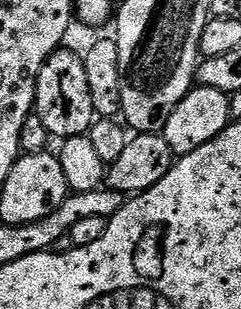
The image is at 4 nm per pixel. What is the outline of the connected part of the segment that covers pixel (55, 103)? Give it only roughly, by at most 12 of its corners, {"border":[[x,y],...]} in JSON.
{"border":[[55,51],[37,77],[35,113],[57,140],[95,121],[80,53]]}

